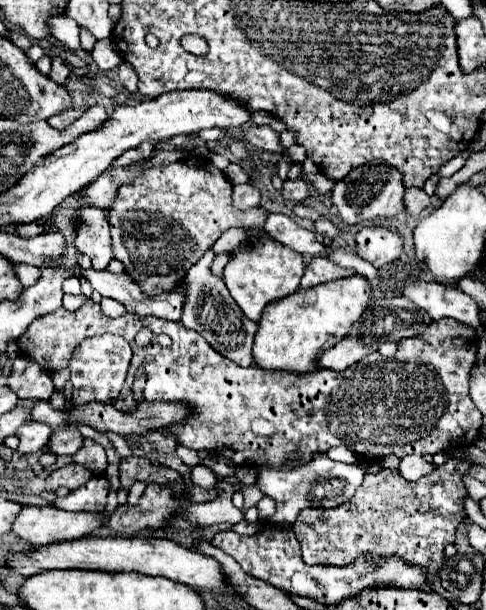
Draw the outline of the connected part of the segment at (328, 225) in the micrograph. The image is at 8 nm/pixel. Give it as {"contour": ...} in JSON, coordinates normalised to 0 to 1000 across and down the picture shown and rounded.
{"contour":[[[656,357],[644,364],[648,367],[648,380],[656,380],[660,387],[669,390],[689,390],[698,380],[693,380],[693,370],[685,364],[677,364],[673,357]]]}

